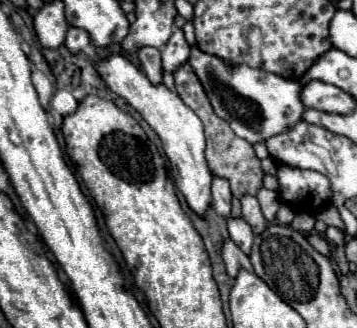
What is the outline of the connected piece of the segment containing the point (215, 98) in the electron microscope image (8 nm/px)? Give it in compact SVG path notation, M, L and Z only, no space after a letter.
M191 47L189 65L199 77L215 113L249 143L265 141L291 129L303 115L305 107L299 99L301 85L293 79L285 79L265 69L251 69L249 65L227 65L221 57L203 53L199 47Z

